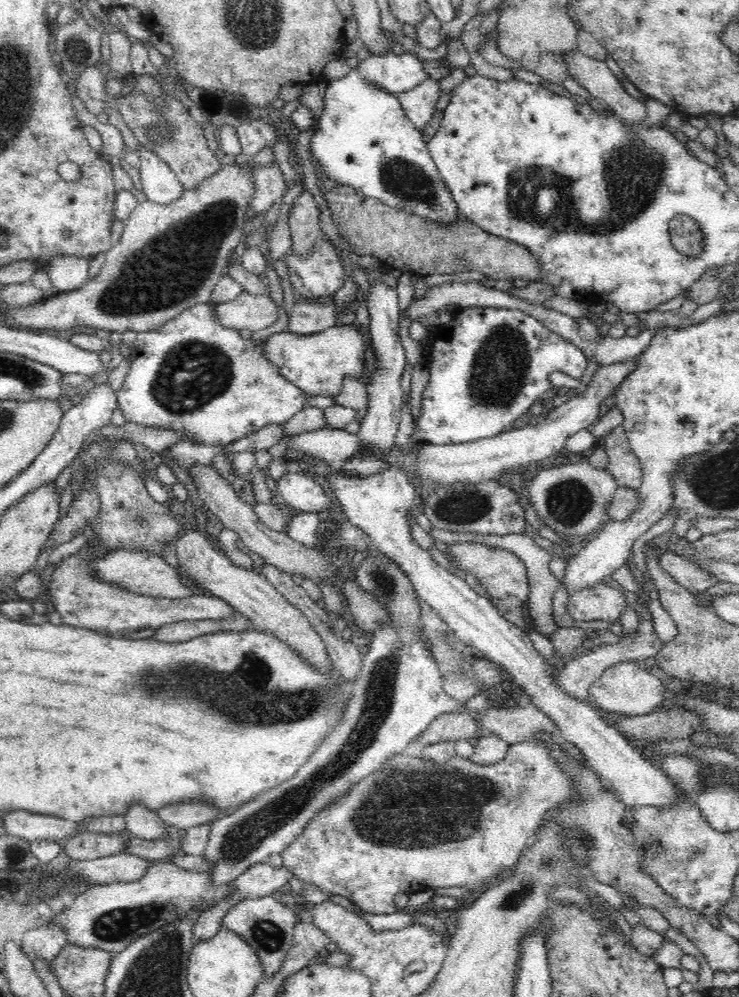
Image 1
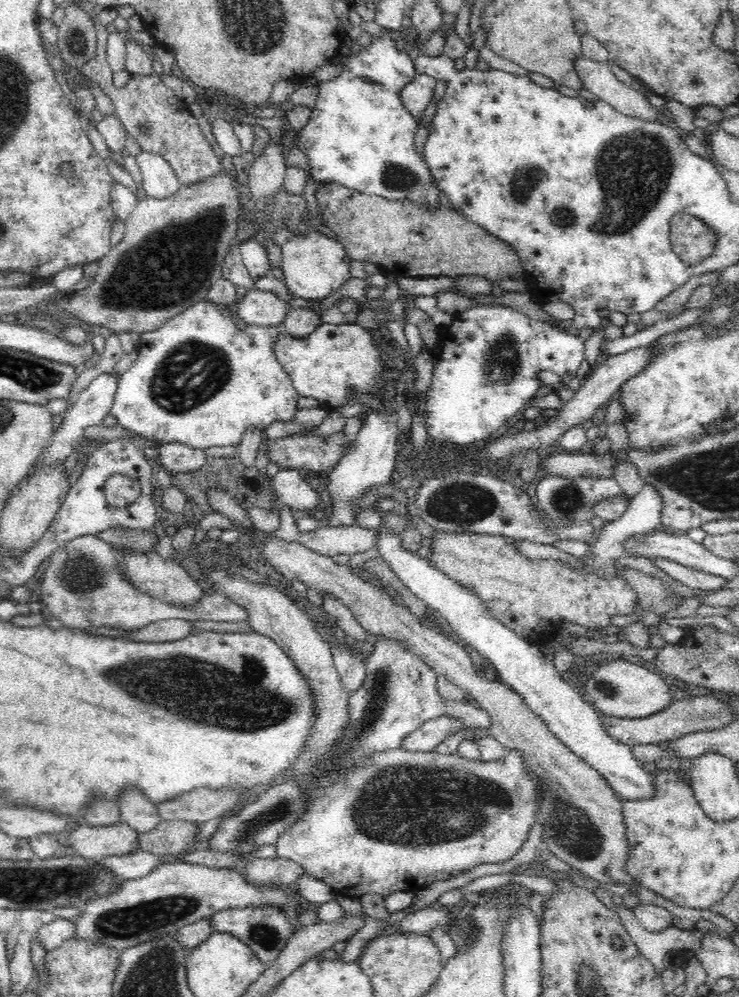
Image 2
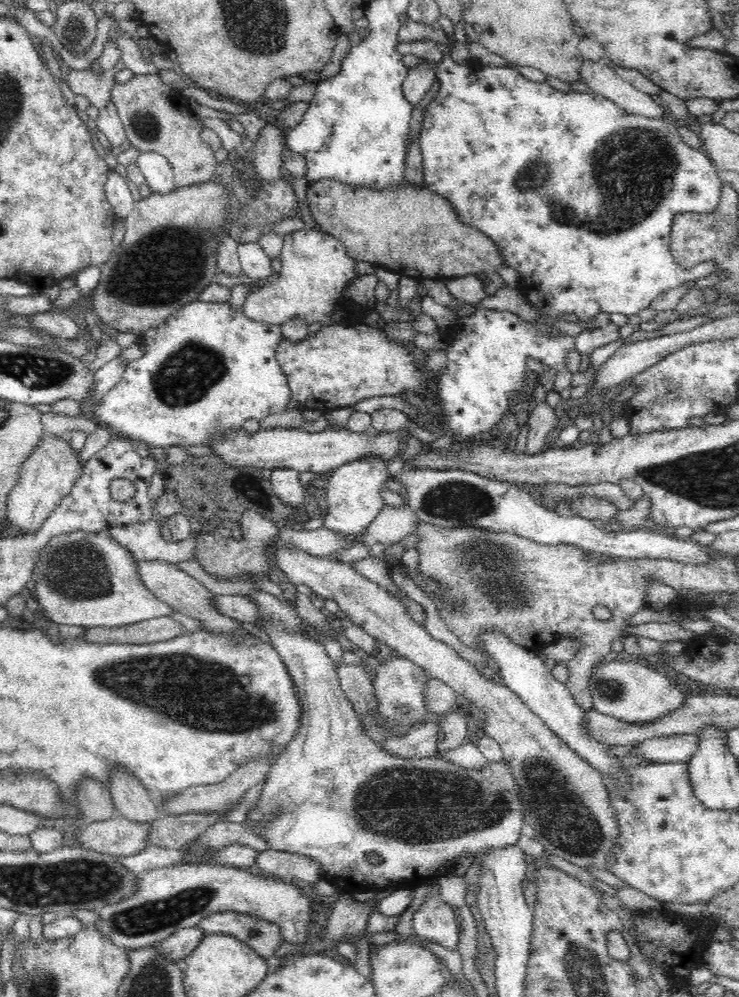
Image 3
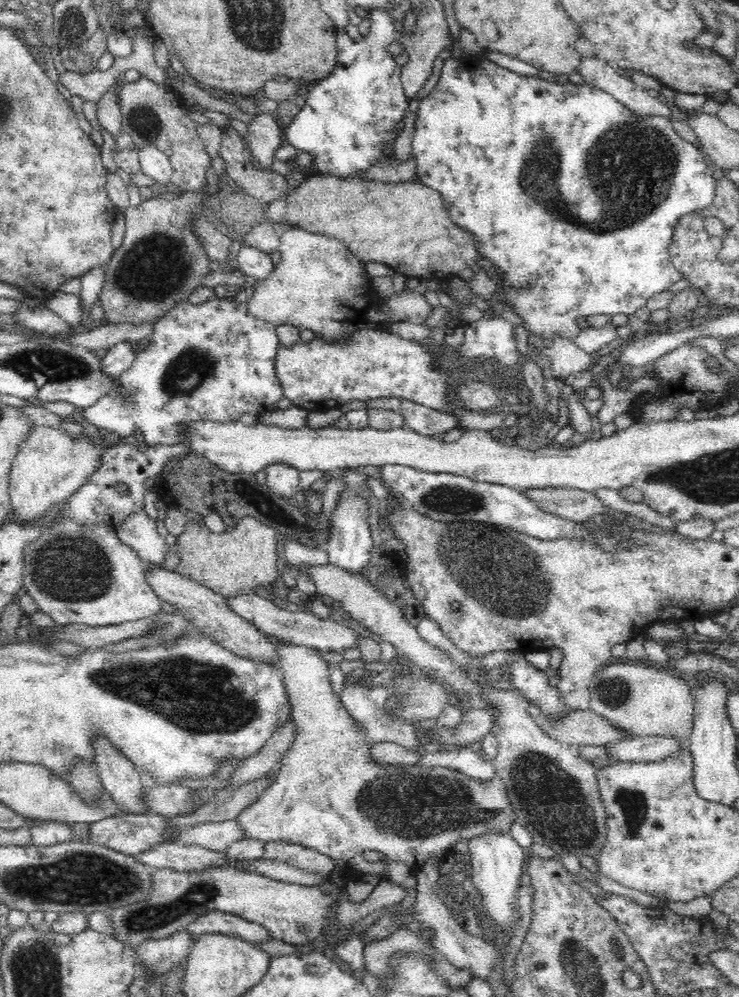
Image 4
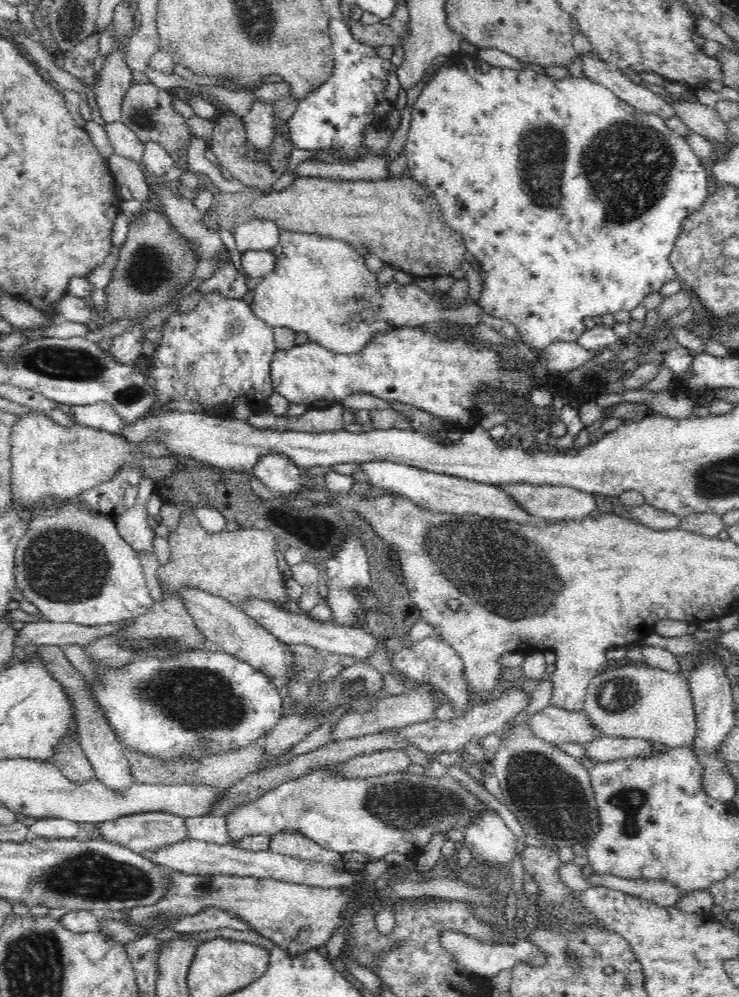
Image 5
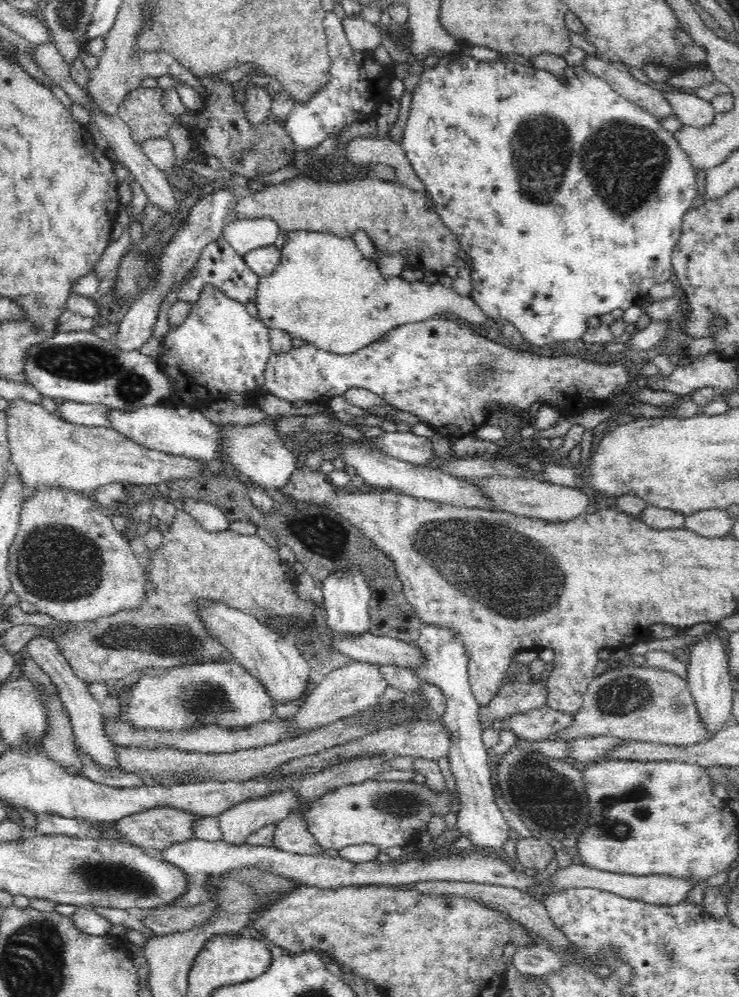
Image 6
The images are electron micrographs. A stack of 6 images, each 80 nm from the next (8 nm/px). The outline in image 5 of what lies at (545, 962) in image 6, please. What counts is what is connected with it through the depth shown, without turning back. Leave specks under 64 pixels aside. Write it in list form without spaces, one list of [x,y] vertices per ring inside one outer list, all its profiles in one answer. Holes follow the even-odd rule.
[[[442,930],[439,943],[453,956],[454,960],[457,960],[460,966],[467,968],[476,976],[480,976],[482,980],[491,981],[500,970],[512,970],[514,965],[520,961],[524,961],[528,965],[540,966],[546,960],[545,950],[541,952],[534,942],[526,940],[518,941],[518,944],[514,944],[514,946],[508,946],[508,944],[498,946],[494,943],[482,943],[478,938],[471,938],[454,930]]]

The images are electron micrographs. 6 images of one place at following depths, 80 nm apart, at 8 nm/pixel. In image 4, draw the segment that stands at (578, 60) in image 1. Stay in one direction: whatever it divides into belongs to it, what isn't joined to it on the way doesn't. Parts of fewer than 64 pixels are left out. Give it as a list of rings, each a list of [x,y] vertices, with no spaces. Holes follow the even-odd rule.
[[[599,55],[581,57],[578,70],[586,84],[611,94],[630,110],[642,115],[670,119],[670,108],[665,100],[637,87],[625,73],[603,62]]]

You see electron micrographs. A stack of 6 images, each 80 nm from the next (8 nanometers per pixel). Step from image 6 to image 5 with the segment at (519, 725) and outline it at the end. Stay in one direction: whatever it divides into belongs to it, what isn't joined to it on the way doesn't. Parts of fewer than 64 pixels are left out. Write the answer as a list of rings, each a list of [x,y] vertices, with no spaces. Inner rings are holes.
[[[552,704],[531,716],[526,724],[529,724],[533,736],[555,745],[566,742],[586,744],[603,737],[586,711],[569,711]]]

